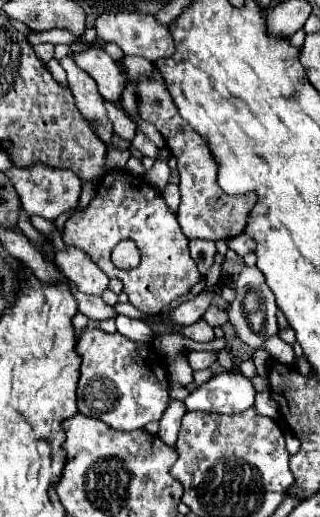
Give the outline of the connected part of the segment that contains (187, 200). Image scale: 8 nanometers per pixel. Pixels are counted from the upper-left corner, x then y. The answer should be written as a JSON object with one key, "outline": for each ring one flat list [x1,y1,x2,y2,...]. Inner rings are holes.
{"outline":[[155,68,151,76,139,76,137,82,137,108,139,116,147,122,151,122,161,136,165,138,165,146,171,150,171,154,177,158,177,170,179,170,179,189,181,204,177,210,177,220,181,226,181,232,187,236,187,240,229,240,239,236,247,226,247,216,251,208,257,202,257,194,249,192,245,196,227,196,219,184,217,184,217,162,209,152,209,144,203,136,199,136,187,120,183,120,175,108,175,102,171,94,167,92,167,86,163,84,163,76]]}

